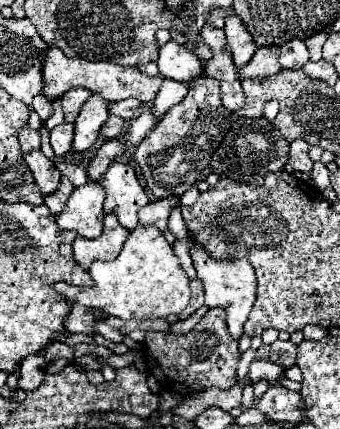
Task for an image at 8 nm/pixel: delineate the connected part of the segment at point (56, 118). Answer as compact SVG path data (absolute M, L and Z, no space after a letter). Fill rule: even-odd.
M59 98L51 100L51 104L53 104L53 114L51 114L51 116L49 116L49 120L45 122L47 130L53 130L55 126L63 124L63 108L61 108L61 102L59 102Z

